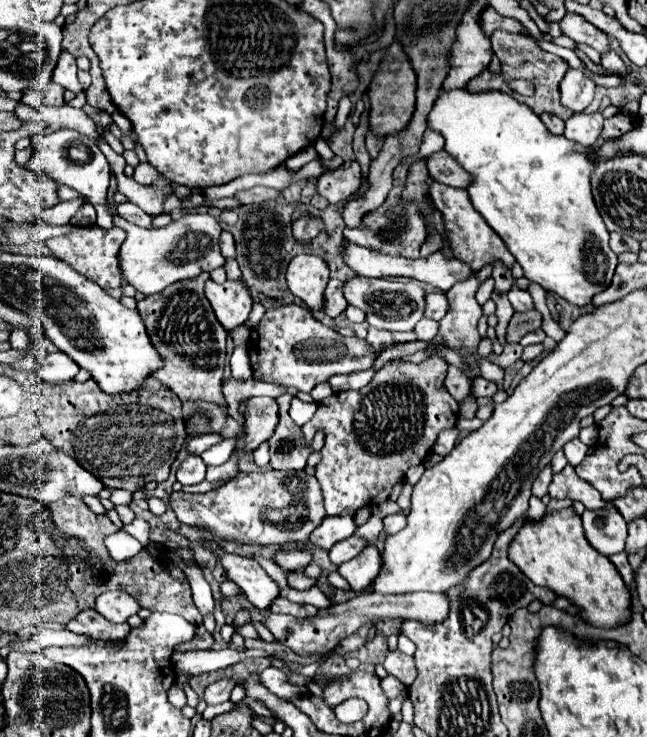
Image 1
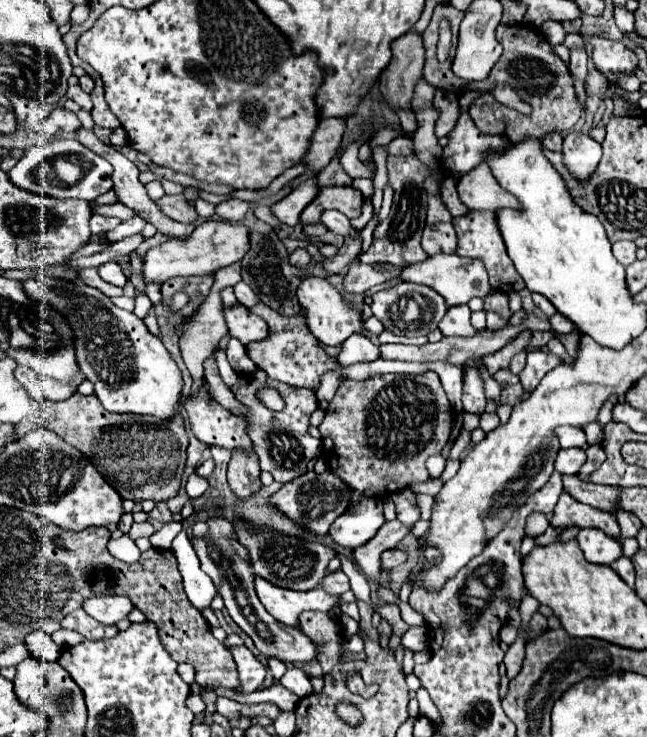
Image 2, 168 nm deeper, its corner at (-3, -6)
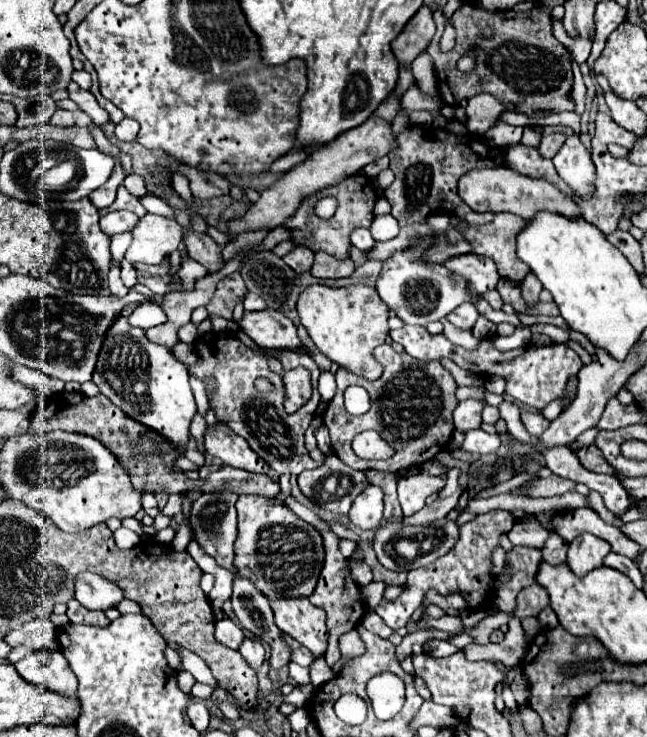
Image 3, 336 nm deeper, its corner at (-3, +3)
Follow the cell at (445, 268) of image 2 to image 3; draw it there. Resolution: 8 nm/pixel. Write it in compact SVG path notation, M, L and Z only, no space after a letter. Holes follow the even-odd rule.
M469 252L469 254L449 258L447 262L443 262L443 266L449 272L465 278L471 294L485 294L487 290L493 290L499 280L495 262L487 256L477 256Z

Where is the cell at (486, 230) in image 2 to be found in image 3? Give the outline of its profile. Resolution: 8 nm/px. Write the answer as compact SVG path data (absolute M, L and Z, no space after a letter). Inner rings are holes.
M497 212L493 222L483 226L459 228L459 232L471 244L471 250L481 256L489 256L499 270L501 278L509 278L513 282L521 282L527 276L527 266L519 262L515 254L515 234L521 230L525 222L509 212Z

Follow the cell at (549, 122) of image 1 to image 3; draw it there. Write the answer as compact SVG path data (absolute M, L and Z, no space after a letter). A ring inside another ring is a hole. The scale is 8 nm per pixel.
M561 132L543 136L543 138L541 138L541 144L539 144L539 152L541 152L541 156L545 156L545 158L553 158L563 142L565 142L565 134L561 134Z

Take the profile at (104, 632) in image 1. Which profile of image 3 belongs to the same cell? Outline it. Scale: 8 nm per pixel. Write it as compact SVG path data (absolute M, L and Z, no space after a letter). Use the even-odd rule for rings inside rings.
M69 600L67 604L67 616L73 624L91 624L91 626L107 626L111 620L97 610L89 610L81 606L77 600Z

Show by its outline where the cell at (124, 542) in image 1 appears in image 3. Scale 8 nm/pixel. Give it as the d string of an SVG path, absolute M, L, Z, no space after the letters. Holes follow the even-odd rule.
M127 528L115 530L115 532L113 532L113 538L115 538L115 544L117 544L119 548L123 548L123 550L137 546L139 540L141 540L133 530L127 530Z

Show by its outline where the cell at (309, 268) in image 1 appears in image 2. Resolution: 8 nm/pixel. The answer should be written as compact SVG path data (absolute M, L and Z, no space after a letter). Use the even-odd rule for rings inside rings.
M307 277L297 289L297 299L299 299L299 303L301 303L303 311L305 311L309 331L315 335L315 339L321 345L337 347L337 345L343 345L353 333L361 335L365 331L363 313L357 307L353 307L349 301L345 301L341 297L341 293L331 283L327 283L325 279Z

